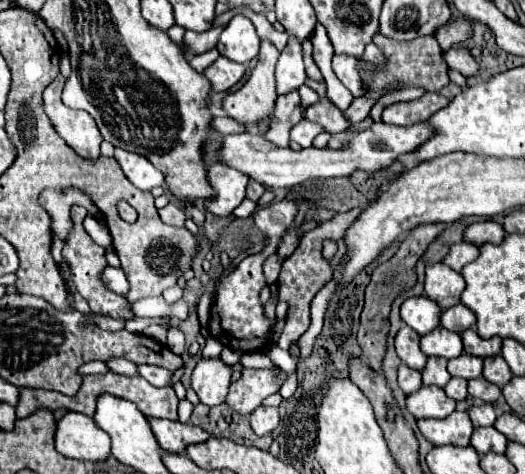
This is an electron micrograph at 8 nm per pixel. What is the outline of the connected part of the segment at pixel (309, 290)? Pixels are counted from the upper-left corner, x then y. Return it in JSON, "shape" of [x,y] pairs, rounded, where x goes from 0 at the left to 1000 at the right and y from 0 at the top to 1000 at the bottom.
{"shape":[[[674,437],[655,449],[640,449],[632,462],[606,470],[598,483],[583,487],[571,504],[568,525],[537,555],[537,572],[530,584],[530,614],[533,614],[533,635],[549,639],[549,660],[545,660],[545,690],[528,719],[528,730],[539,738],[550,738],[556,719],[568,719],[568,711],[587,694],[590,686],[590,635],[594,627],[617,605],[621,589],[629,589],[629,551],[617,546],[613,538],[613,517],[621,504],[629,508],[648,508],[663,475],[686,454],[686,437]]]}

